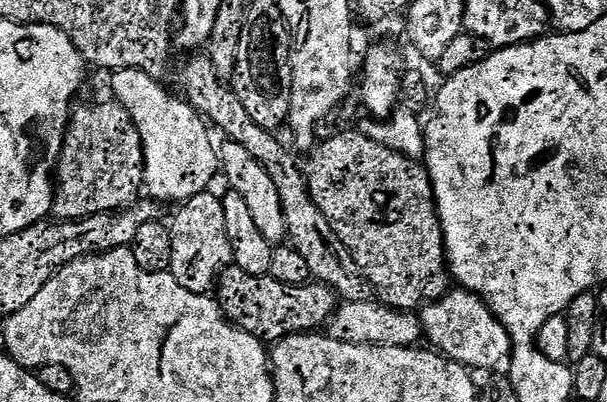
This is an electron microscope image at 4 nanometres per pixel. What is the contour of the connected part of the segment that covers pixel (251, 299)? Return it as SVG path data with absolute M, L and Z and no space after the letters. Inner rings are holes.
M234 264L219 274L215 284L215 299L223 317L232 326L238 326L255 338L267 342L286 338L288 334L318 331L322 327L319 325L322 322L324 325L335 313L337 305L335 291L325 285L281 284L270 276L266 278L249 276L249 272L242 272Z

